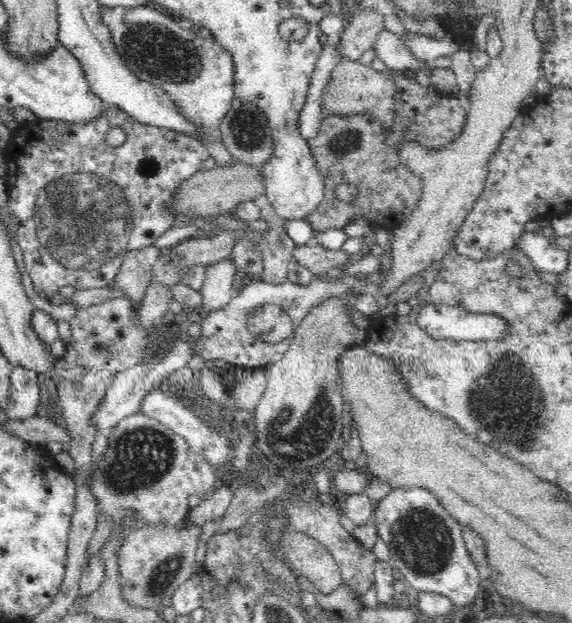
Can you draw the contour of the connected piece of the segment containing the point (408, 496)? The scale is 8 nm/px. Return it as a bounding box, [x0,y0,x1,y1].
[373,488,480,607]

